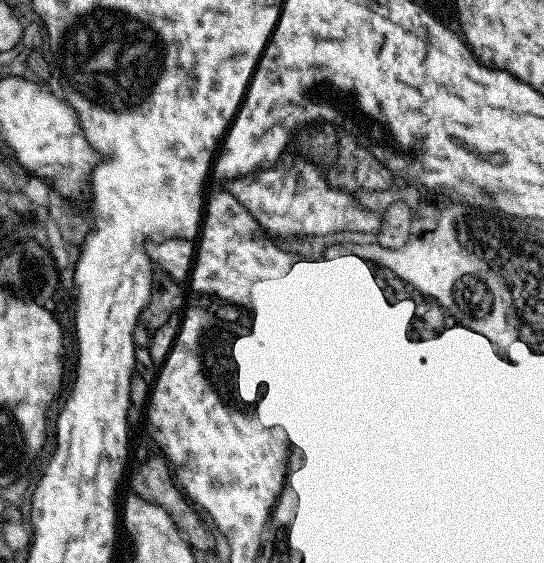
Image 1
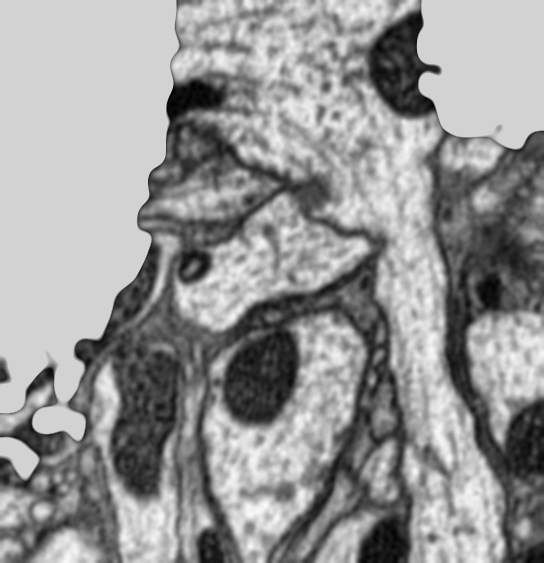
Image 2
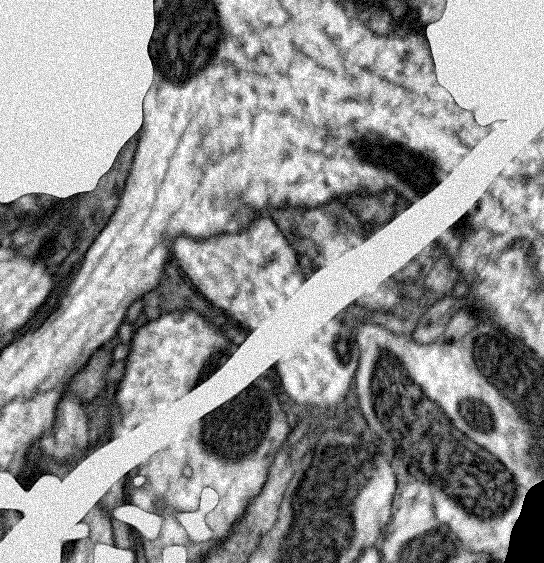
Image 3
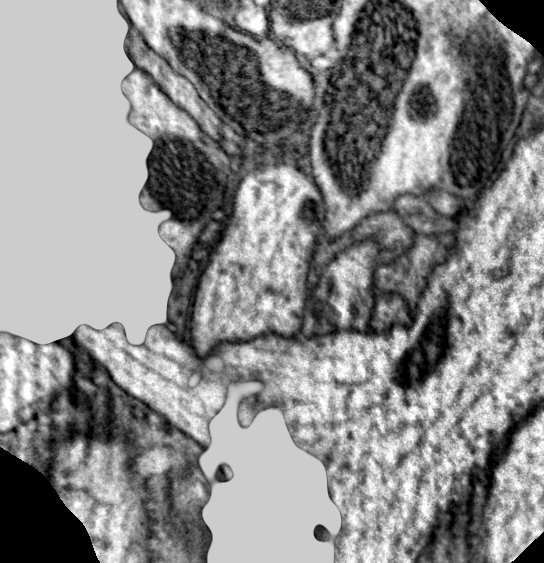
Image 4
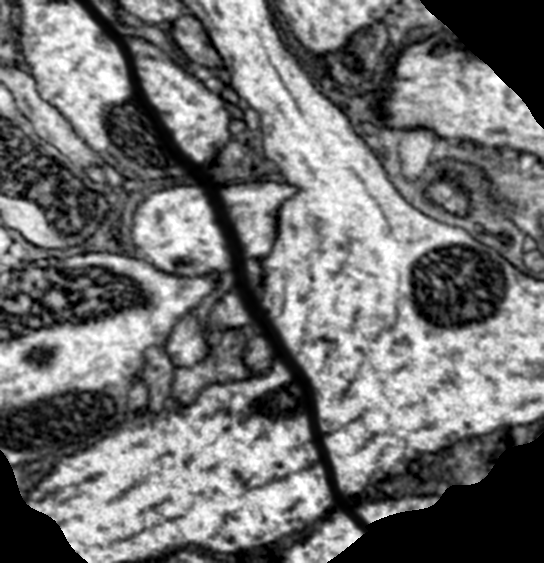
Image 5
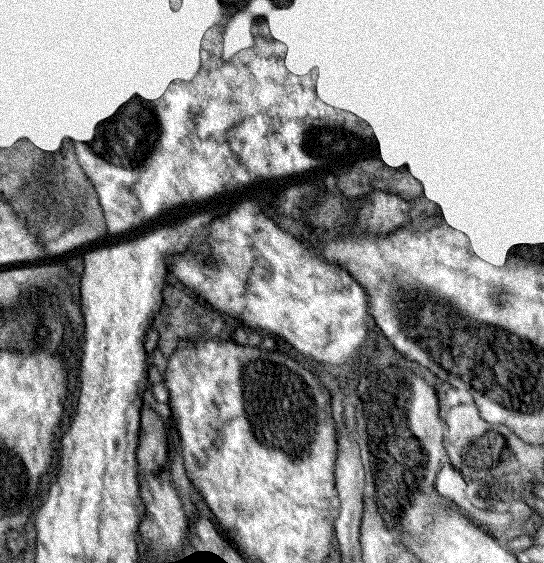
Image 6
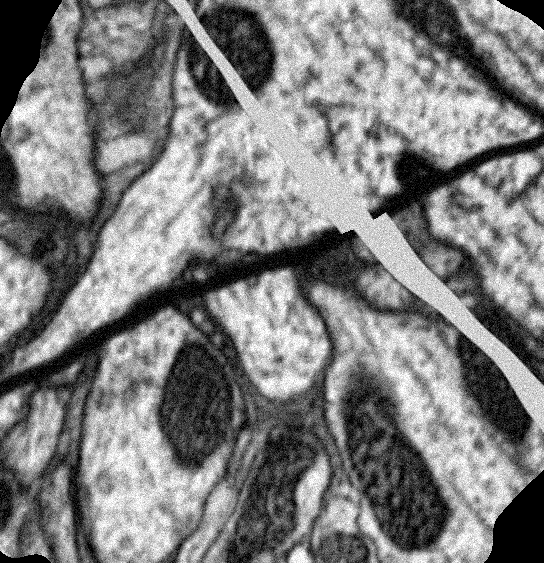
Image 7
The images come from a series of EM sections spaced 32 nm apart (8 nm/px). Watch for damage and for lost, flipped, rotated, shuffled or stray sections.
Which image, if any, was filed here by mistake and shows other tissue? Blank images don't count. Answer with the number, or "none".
none

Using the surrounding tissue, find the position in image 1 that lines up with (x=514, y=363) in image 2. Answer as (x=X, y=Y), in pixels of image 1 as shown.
(x=11, y=363)

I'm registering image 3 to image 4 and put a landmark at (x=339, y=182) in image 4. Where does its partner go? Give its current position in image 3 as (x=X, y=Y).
(x=376, y=371)

